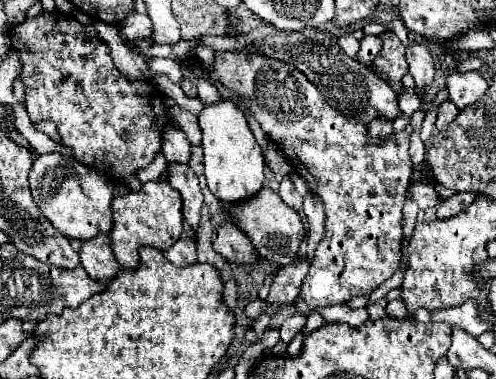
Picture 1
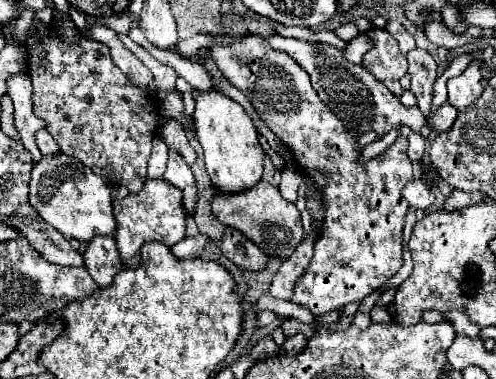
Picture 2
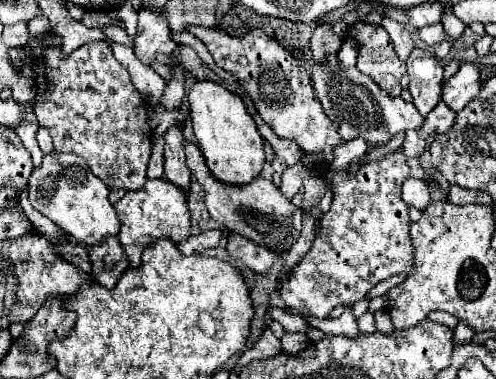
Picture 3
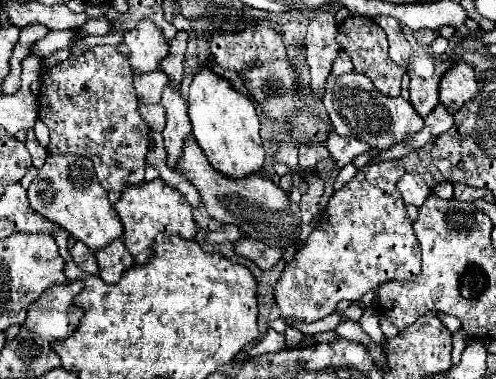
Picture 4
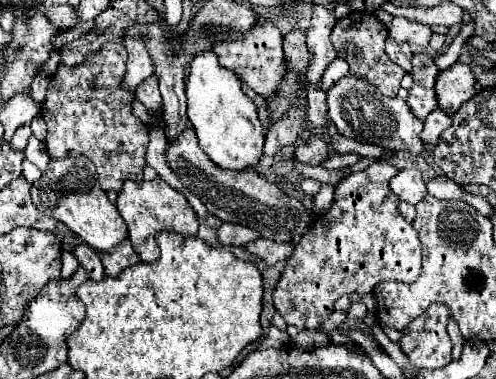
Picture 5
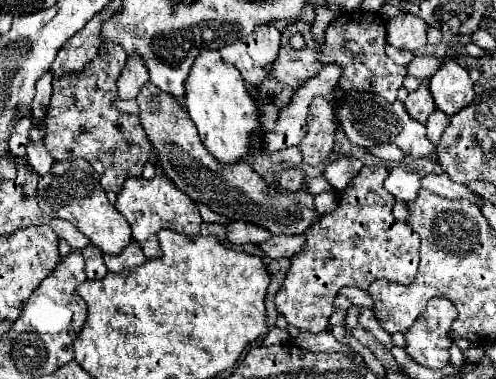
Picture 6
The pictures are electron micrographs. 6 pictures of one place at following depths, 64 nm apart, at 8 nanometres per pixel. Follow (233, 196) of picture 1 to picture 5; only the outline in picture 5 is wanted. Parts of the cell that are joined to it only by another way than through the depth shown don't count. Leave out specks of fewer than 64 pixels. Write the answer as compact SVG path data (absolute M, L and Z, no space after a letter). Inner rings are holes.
M214 52L198 54L190 64L190 78L186 84L188 118L198 136L200 148L208 158L224 170L242 172L254 168L262 156L264 136L256 112L256 104L242 92L240 80L234 72L220 68Z

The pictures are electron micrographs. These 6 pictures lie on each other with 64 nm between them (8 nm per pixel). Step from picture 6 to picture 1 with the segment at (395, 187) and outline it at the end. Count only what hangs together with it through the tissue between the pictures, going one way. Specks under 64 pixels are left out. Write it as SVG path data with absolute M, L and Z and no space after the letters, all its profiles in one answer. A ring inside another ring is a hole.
M416 182L410 186L410 196L420 206L420 210L428 210L428 208L434 208L438 204L438 192L436 192L434 184Z

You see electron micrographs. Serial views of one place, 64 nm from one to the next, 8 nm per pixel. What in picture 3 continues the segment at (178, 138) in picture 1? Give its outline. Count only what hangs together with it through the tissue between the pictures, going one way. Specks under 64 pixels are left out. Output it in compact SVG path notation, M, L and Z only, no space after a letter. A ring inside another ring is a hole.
M185 141L184 149L186 164L192 176L206 188L206 208L216 222L278 254L288 252L296 244L302 232L302 210L296 208L288 198L284 198L284 194L274 182L264 178L256 178L246 186L228 186L224 182L216 182L216 178L212 178L208 166L204 164L200 148Z

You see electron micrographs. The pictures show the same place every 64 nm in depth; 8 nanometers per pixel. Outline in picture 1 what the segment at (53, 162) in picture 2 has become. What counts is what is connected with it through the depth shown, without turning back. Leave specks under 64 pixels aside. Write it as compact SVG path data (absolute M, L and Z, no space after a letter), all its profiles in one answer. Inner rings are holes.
M58 152L38 156L30 170L30 190L42 214L66 238L88 240L96 234L108 234L112 228L112 180L74 158Z

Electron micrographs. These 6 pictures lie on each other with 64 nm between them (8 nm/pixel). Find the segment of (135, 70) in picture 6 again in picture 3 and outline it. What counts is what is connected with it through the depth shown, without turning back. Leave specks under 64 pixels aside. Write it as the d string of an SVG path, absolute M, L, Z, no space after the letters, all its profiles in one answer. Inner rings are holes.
M152 6L140 10L138 16L140 20L138 20L138 34L134 38L134 52L140 62L150 66L150 62L156 58L158 52L172 54L178 44L172 40L166 16L158 14Z

